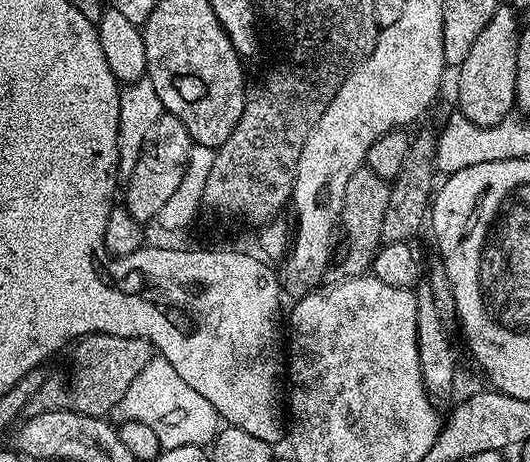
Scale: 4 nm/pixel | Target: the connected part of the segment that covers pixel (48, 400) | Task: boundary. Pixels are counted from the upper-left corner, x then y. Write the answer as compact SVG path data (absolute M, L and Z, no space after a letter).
M88 335L73 344L72 352L74 356L70 359L70 376L58 371L47 374L44 385L36 393L36 397L30 399L28 408L30 415L39 415L45 411L75 411L81 415L96 415L99 417L109 416L109 411L113 412L118 403L128 393L128 385L136 381L136 376L140 374L140 369L148 365L148 361L155 358L156 352L148 341L143 339L129 339L128 337L116 337L115 335Z

